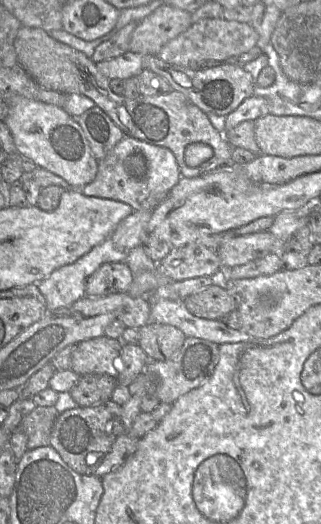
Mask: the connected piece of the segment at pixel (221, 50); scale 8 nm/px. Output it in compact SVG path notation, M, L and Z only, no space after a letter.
M207 18L194 22L186 31L166 43L157 56L166 62L199 70L228 62L256 47L258 42L259 35L250 24L224 18Z

